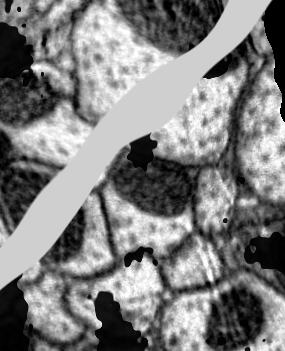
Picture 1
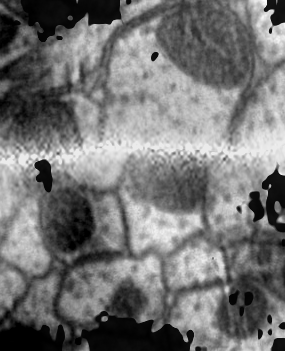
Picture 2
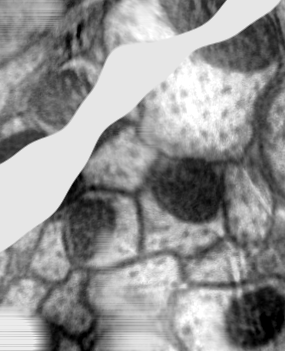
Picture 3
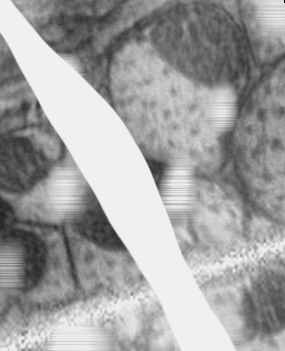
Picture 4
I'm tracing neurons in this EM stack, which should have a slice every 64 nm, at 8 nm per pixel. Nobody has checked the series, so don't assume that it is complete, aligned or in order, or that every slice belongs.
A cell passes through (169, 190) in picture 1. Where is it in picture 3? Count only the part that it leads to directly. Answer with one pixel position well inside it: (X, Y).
(187, 211)

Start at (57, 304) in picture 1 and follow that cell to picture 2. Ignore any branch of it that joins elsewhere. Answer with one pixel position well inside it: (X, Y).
(36, 311)

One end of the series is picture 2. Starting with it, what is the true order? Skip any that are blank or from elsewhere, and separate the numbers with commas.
2, 4, 3, 1

